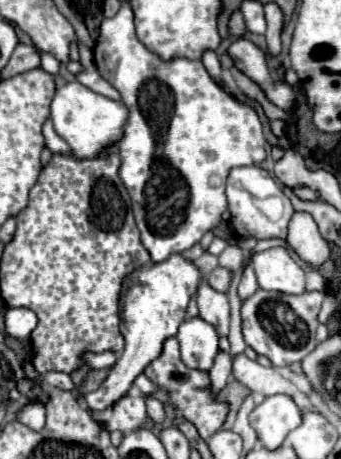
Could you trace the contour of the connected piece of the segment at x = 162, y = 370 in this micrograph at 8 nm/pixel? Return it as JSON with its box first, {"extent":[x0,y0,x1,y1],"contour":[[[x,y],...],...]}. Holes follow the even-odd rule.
{"extent":[143,337,229,439],"contour":[[[171,337],[171,339],[165,341],[163,353],[157,359],[153,359],[145,367],[143,373],[147,375],[149,381],[153,381],[159,389],[163,389],[169,395],[169,401],[175,407],[177,417],[183,417],[183,419],[191,421],[197,427],[197,431],[199,431],[199,435],[203,439],[209,439],[225,423],[225,417],[229,413],[229,405],[223,403],[223,401],[219,401],[217,395],[211,391],[209,373],[207,373],[207,383],[205,383],[205,373],[203,371],[185,367],[185,363],[179,357],[179,341],[175,337]],[[205,387],[207,387],[207,395],[203,395],[205,393]]]}

